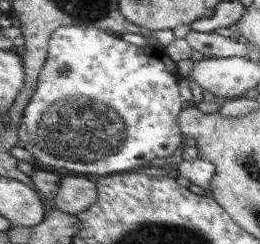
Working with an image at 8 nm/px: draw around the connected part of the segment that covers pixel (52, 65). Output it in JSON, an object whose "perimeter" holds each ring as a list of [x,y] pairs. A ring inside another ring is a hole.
{"perimeter":[[[78,25],[57,28],[57,31],[54,32],[53,38],[49,42],[49,58],[40,73],[36,94],[28,103],[28,106],[26,106],[25,114],[21,120],[19,145],[33,156],[34,160],[31,163],[36,163],[38,171],[42,170],[40,168],[42,164],[49,164],[50,170],[44,168],[42,171],[50,171],[62,179],[77,175],[78,177],[87,176],[98,179],[113,175],[114,173],[126,173],[141,167],[150,167],[156,160],[172,156],[176,152],[176,148],[182,144],[182,136],[184,134],[179,123],[179,118],[181,118],[182,111],[186,109],[188,104],[184,101],[182,92],[180,92],[181,78],[176,67],[176,61],[167,55],[164,48],[161,49],[149,44],[138,47],[130,44],[130,42],[126,42],[126,40],[122,40],[118,36],[107,34],[101,28]]]}

